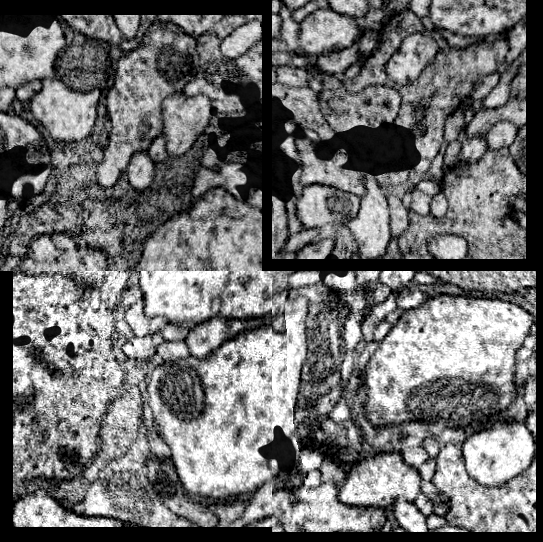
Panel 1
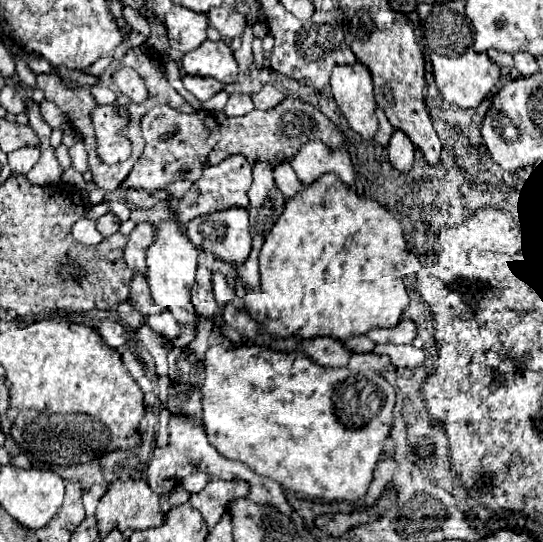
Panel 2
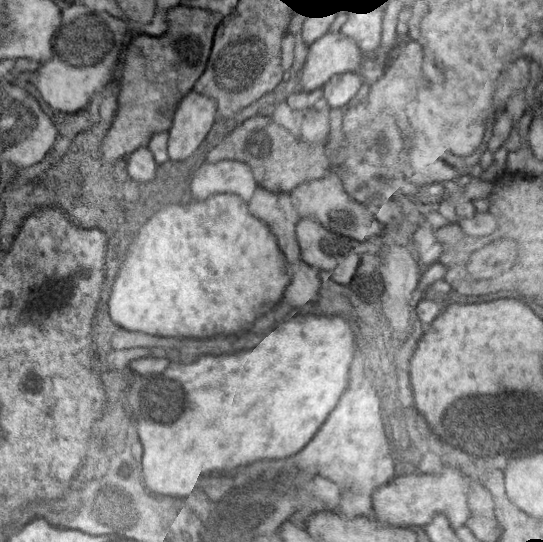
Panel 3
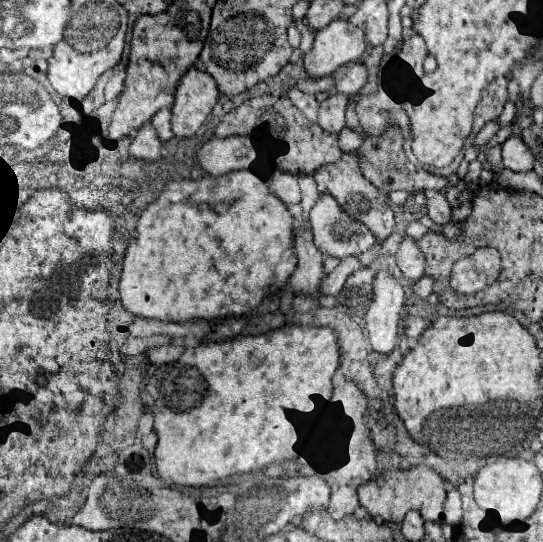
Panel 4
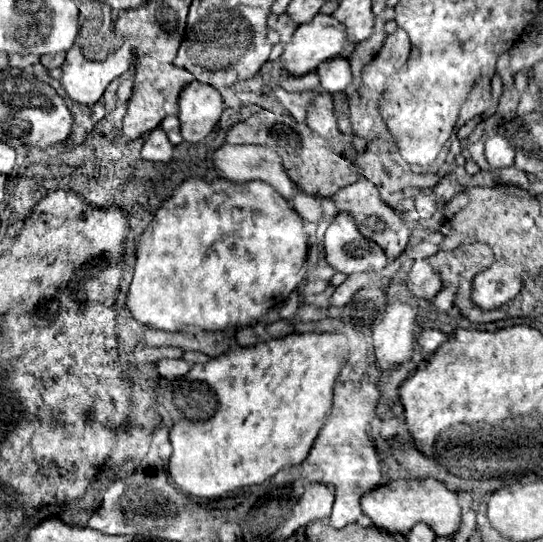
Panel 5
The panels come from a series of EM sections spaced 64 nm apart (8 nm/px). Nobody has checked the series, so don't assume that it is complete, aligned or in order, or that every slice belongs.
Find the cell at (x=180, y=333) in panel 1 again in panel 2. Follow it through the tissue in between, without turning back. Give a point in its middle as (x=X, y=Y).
(x=360, y=345)

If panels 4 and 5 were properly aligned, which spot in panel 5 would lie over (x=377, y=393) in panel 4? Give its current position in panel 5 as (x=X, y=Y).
(x=382, y=402)

